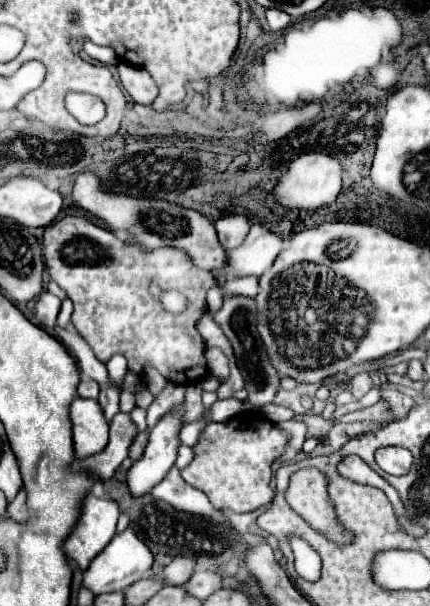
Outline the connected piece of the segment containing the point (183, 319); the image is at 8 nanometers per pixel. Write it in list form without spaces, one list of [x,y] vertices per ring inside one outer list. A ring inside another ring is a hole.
[[[66,215],[46,227],[42,253],[50,277],[74,303],[72,325],[102,363],[108,363],[114,353],[122,353],[128,359],[130,373],[144,375],[146,367],[154,367],[164,379],[184,385],[198,383],[208,375],[204,339],[196,325],[206,313],[206,291],[218,285],[212,271],[198,269],[176,247],[142,251],[112,231],[74,215]],[[154,279],[162,293],[174,289],[186,297],[186,309],[182,313],[172,315],[162,307],[160,299],[152,297],[150,283]]]

